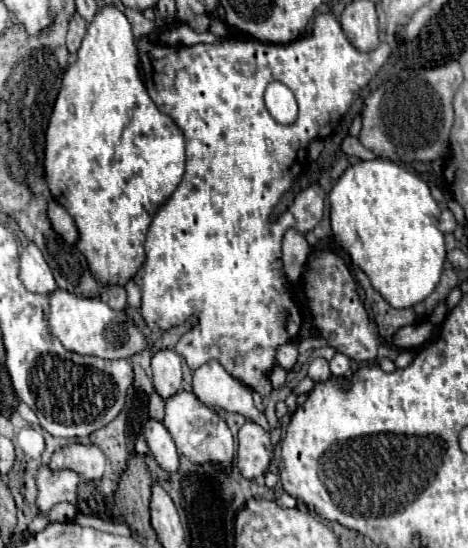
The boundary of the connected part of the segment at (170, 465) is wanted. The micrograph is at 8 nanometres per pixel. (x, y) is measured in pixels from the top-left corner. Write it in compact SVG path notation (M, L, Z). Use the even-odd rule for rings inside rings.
M149 419L145 425L145 441L149 445L149 451L153 453L157 465L169 473L177 473L179 469L179 453L175 449L175 443L163 423Z

